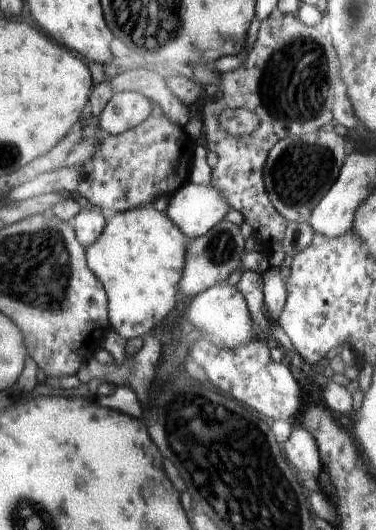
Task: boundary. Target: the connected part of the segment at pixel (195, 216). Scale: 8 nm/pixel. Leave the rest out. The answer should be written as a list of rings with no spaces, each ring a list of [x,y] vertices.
[[[189,181],[169,196],[168,210],[165,214],[180,229],[180,233],[184,237],[192,239],[209,233],[216,223],[224,220],[229,208],[224,195],[220,195],[220,191],[214,189],[211,184],[196,185],[196,183]]]

